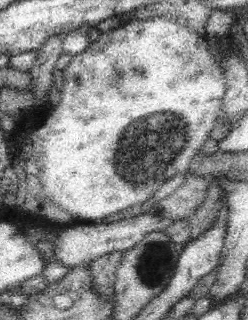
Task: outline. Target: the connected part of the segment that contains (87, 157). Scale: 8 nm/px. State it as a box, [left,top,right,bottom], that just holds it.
[29,16,226,223]

